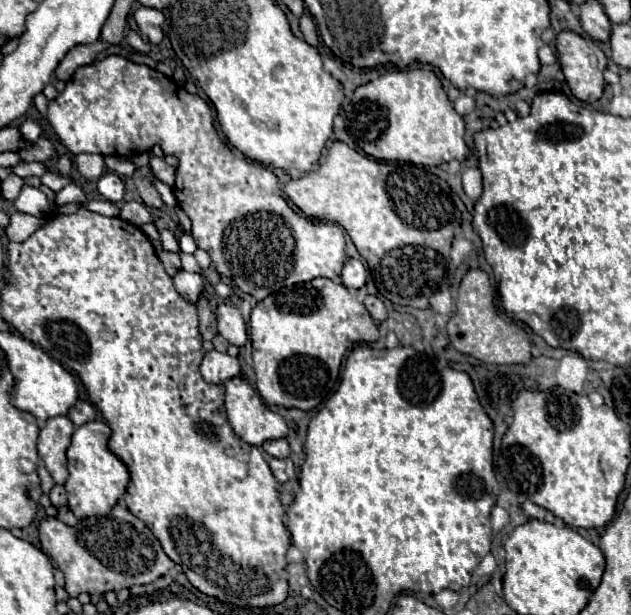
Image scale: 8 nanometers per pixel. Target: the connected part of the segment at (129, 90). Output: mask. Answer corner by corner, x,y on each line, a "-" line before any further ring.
108,56
100,62
82,66
66,82
66,88
48,102
48,122
72,154
96,152
104,156
130,156
152,150
156,142
164,154
176,156
180,164
176,170
174,196
192,220
196,246
210,254
212,264
220,274
232,278
242,292
254,296
256,300
264,300
268,294
284,286
308,282
318,276
330,280
340,278
340,270
346,260
342,226
334,222
308,220
306,216
294,212
280,194
276,174
264,164
236,156
218,136
210,106
200,96
188,94
180,84
162,72
130,62
122,56

